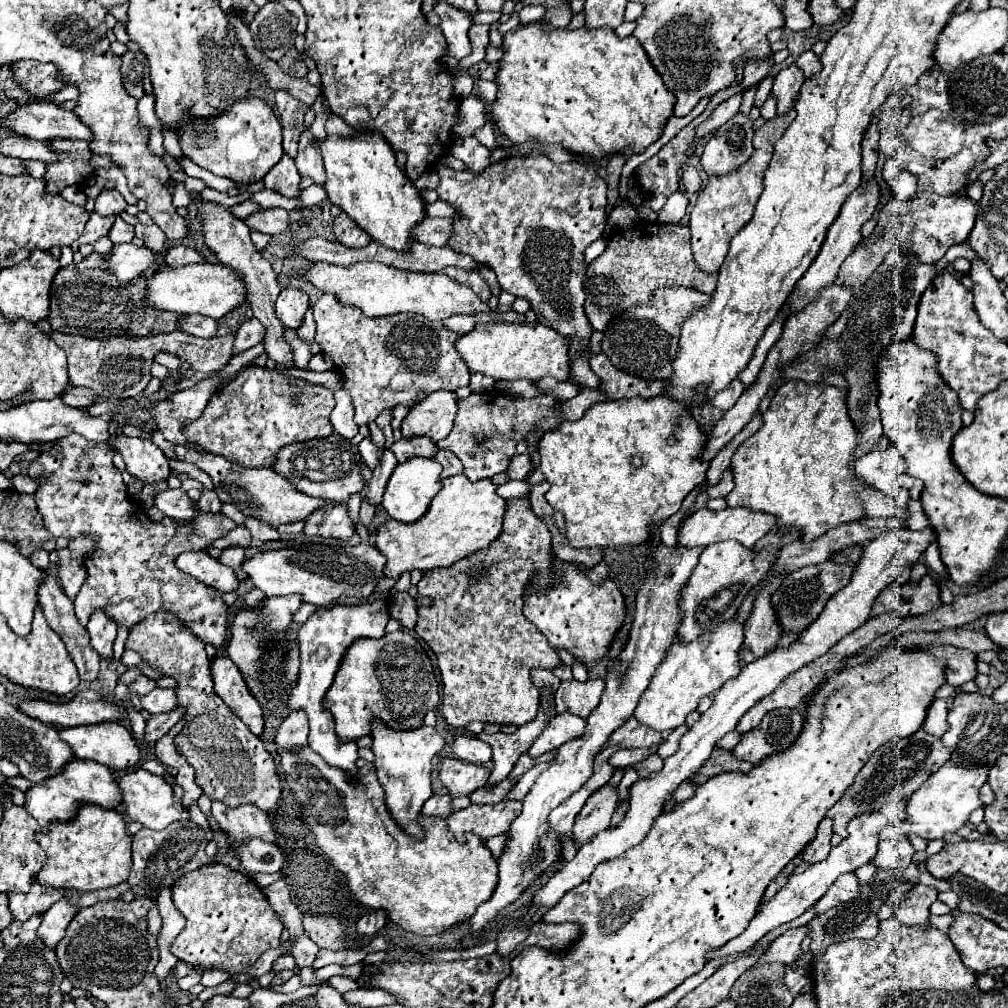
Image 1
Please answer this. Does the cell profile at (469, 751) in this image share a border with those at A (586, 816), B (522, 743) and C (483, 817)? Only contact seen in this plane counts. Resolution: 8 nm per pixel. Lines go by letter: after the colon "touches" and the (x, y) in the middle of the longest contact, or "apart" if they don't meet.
A: apart
B: touches (488, 744)
C: apart

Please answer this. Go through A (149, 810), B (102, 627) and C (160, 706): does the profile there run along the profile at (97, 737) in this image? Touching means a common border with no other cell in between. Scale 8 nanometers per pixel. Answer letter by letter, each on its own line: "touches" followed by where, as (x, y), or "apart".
A: touches (128, 767)
B: apart
C: apart

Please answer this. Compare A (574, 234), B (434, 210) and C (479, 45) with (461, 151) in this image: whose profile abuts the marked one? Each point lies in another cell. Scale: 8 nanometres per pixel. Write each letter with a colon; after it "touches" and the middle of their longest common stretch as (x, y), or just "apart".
A: touches (478, 171)
B: apart
C: apart

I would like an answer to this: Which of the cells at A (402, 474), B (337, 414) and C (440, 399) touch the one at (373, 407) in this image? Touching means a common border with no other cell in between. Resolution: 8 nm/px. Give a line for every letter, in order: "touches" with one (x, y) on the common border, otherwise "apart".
A: apart
B: touches (352, 405)
C: touches (432, 393)

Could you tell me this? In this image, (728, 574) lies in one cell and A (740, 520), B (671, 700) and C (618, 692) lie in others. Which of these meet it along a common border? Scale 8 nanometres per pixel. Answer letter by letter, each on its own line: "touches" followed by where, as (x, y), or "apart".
A: touches (729, 539)
B: touches (704, 633)
C: touches (680, 591)

